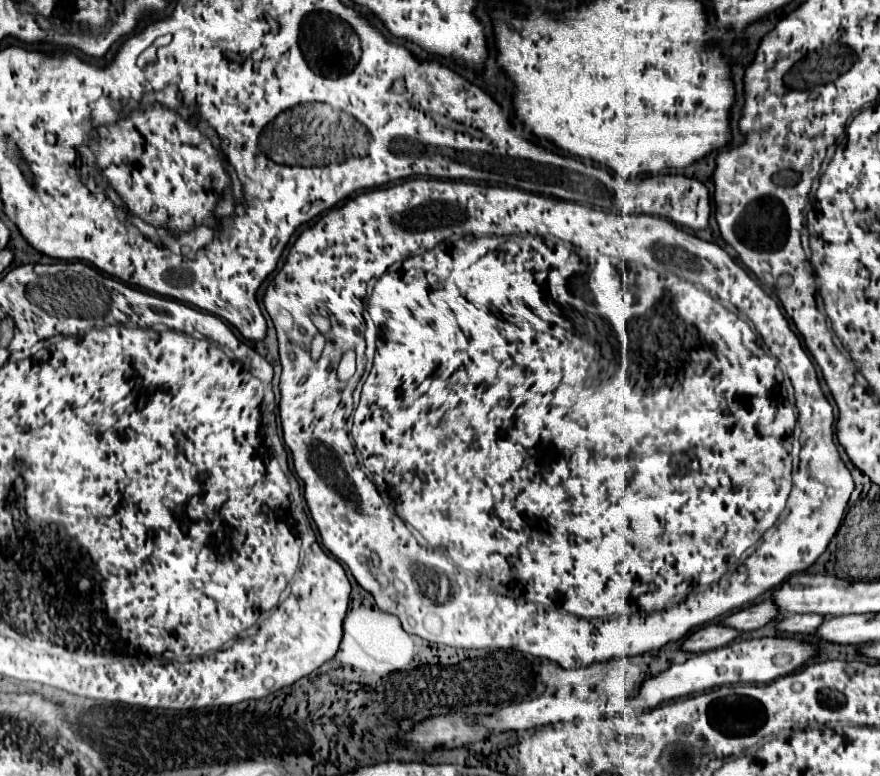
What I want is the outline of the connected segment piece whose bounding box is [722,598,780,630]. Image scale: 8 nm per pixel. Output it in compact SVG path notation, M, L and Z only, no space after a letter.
M772 598L760 602L760 604L750 604L730 616L726 616L722 622L726 626L734 626L738 630L756 630L766 626L768 622L776 620L780 614L778 606L772 602Z

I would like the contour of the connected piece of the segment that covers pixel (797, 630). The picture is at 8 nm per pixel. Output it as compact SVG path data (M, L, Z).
M792 614L792 616L784 618L778 624L778 628L786 630L790 634L814 634L824 620L826 618L820 614Z

